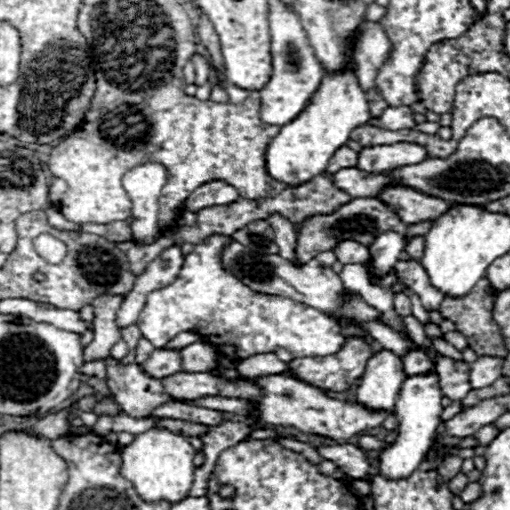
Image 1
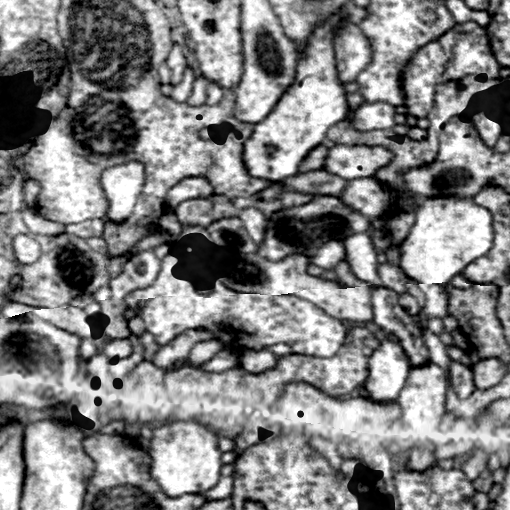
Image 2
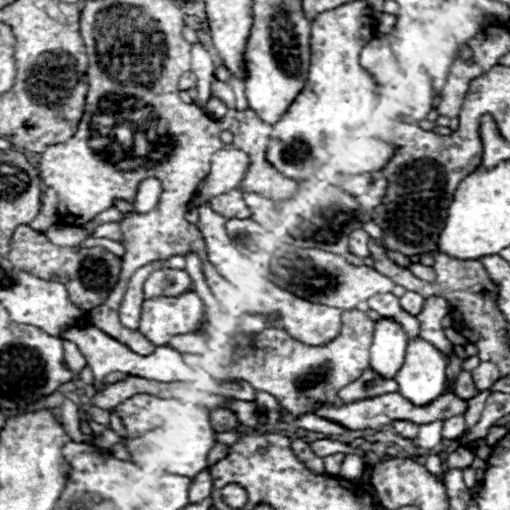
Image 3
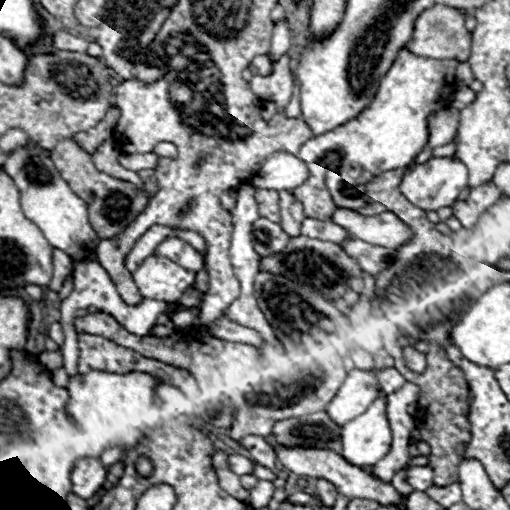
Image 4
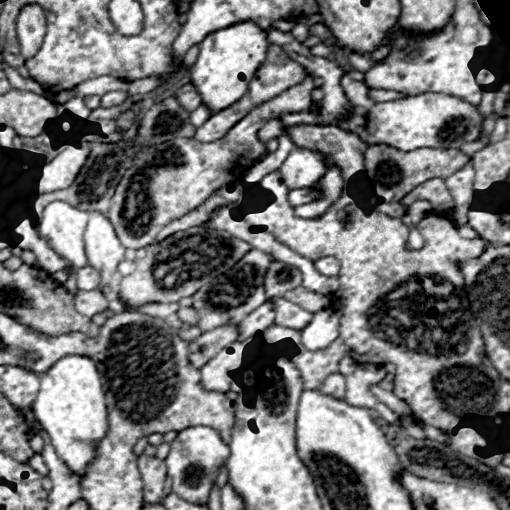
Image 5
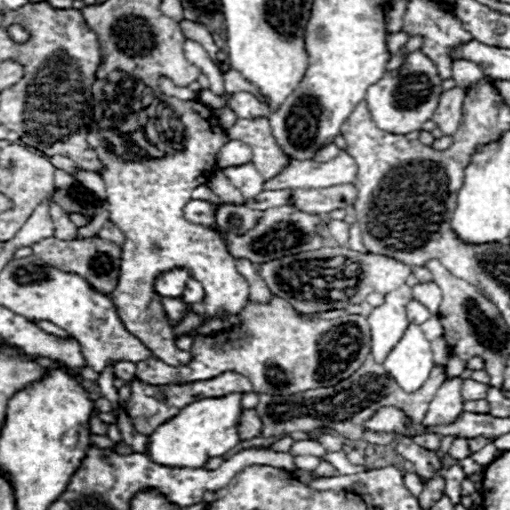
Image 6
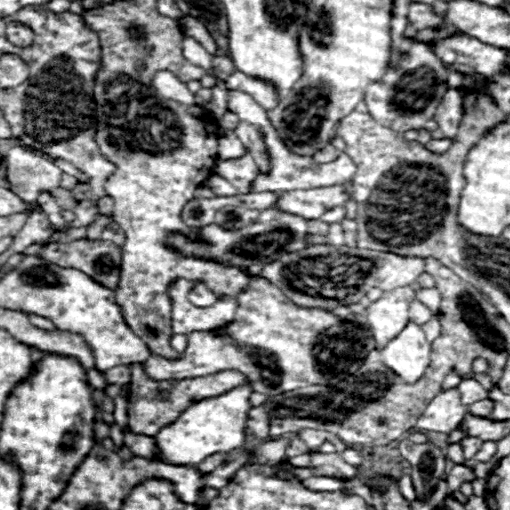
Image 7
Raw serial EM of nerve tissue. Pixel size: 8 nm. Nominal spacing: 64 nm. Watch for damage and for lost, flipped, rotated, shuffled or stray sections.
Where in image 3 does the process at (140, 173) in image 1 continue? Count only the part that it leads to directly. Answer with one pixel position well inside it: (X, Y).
(148, 192)

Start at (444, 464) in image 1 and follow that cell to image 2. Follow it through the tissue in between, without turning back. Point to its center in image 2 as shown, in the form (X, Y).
(478, 463)

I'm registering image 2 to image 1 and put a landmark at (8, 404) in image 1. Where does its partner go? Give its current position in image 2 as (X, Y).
(32, 401)

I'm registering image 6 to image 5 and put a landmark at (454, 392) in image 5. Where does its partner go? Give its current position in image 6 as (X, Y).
(143, 41)

